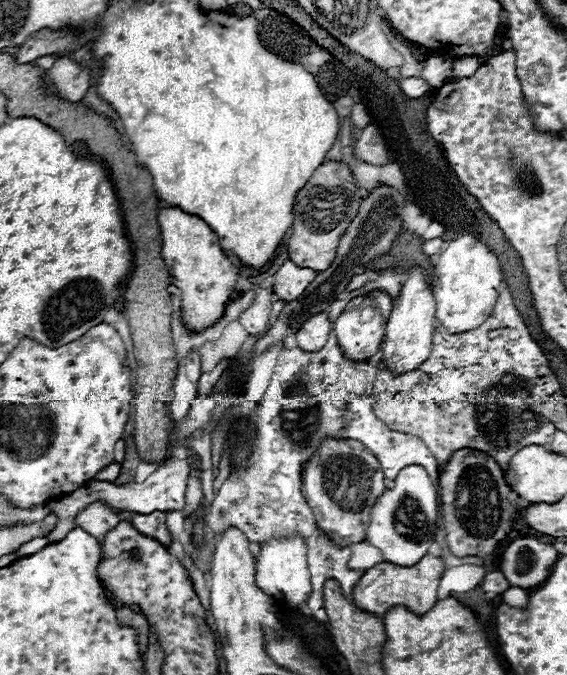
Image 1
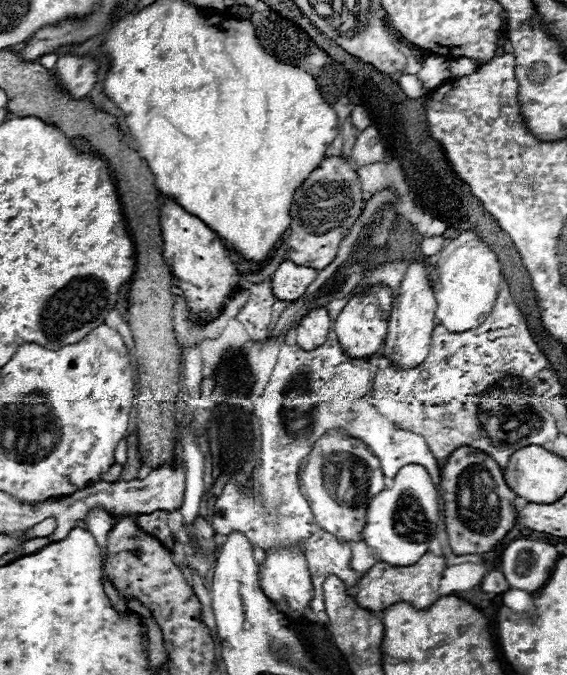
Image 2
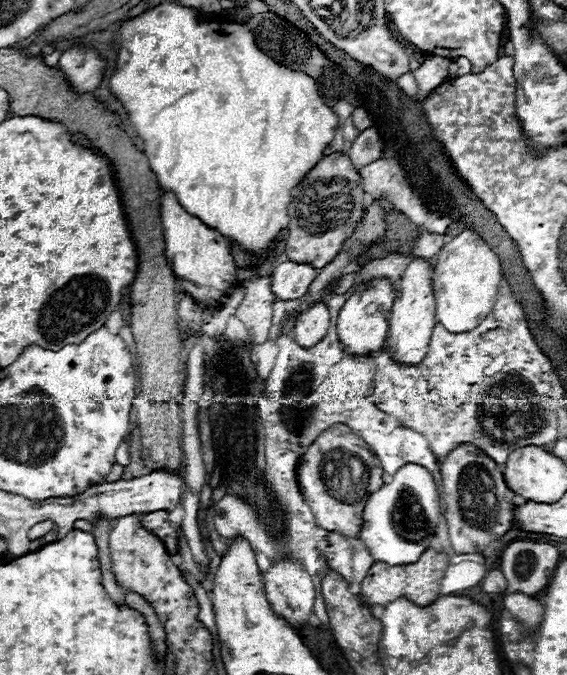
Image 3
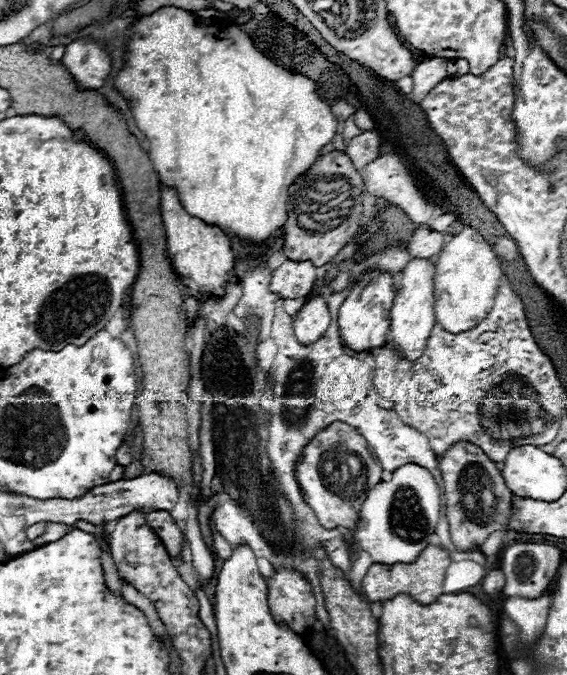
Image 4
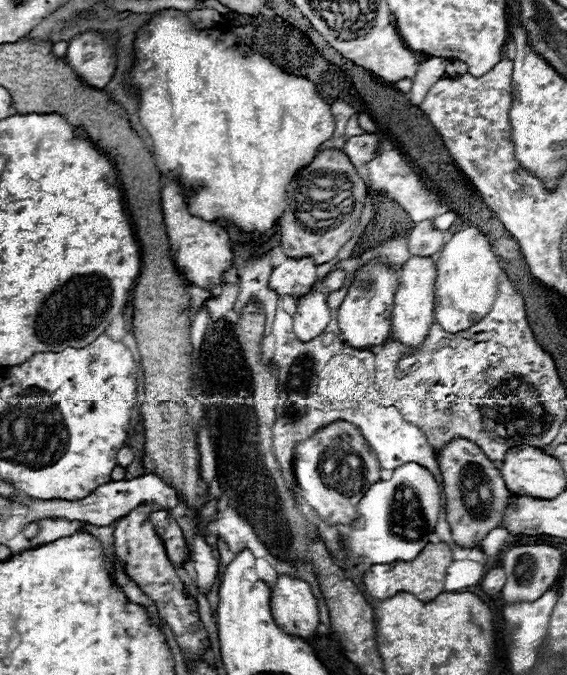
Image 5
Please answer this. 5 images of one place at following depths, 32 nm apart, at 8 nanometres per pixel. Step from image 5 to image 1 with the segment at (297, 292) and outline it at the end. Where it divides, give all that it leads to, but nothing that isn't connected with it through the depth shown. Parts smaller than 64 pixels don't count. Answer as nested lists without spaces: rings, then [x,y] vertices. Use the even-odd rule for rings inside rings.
[[[286,260],[280,270],[274,274],[274,294],[280,298],[280,300],[296,300],[304,290],[306,286],[316,278],[316,272],[310,270],[310,268],[300,268],[296,266],[294,262]]]

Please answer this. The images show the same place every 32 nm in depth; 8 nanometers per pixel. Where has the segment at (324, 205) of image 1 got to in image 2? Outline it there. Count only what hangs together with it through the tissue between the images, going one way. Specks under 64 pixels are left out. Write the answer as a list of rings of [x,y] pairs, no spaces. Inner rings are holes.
[[[324,158],[322,164],[308,176],[306,184],[294,192],[292,224],[286,238],[286,256],[298,264],[314,270],[324,270],[336,256],[340,240],[352,228],[362,210],[362,190],[358,176],[344,158]]]

